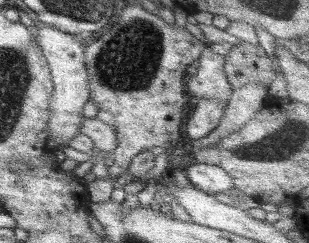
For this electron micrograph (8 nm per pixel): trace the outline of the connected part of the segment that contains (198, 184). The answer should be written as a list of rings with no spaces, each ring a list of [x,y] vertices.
[[[195,163],[184,170],[189,183],[209,195],[213,196],[215,193],[233,188],[229,174],[215,165]]]

